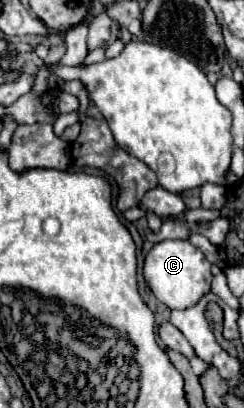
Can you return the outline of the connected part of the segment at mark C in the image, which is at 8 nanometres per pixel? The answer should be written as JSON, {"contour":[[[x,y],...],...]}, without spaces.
{"contour":[[[163,240],[157,242],[145,256],[143,276],[159,302],[171,310],[185,310],[199,302],[201,296],[209,292],[211,286],[211,262],[187,240]]]}

